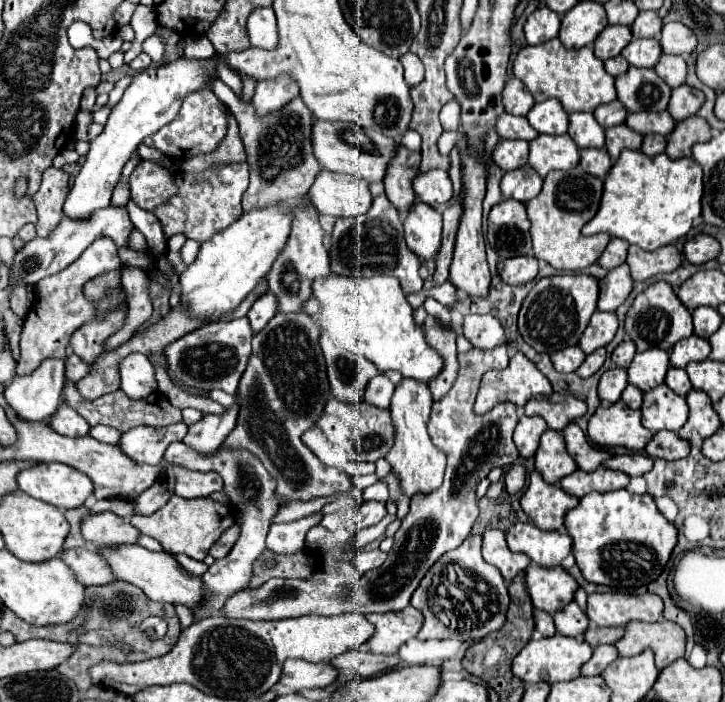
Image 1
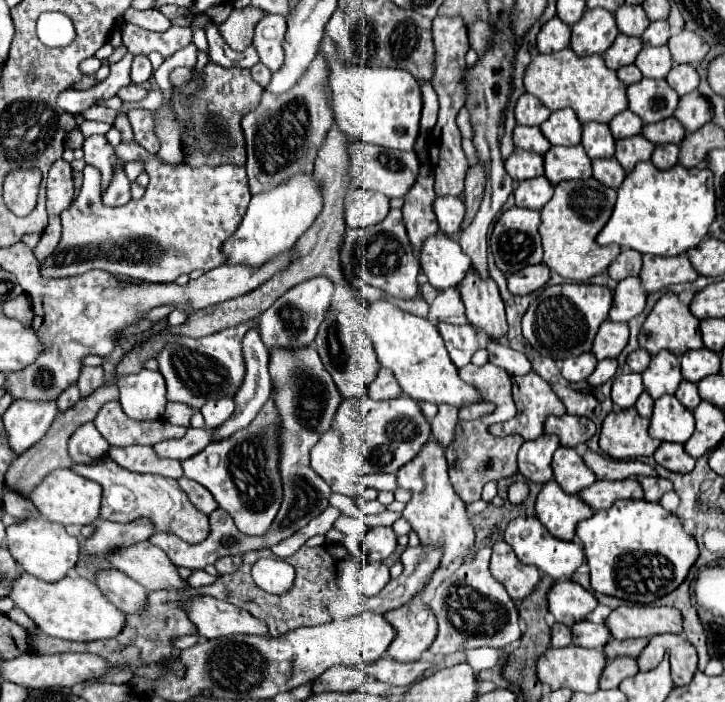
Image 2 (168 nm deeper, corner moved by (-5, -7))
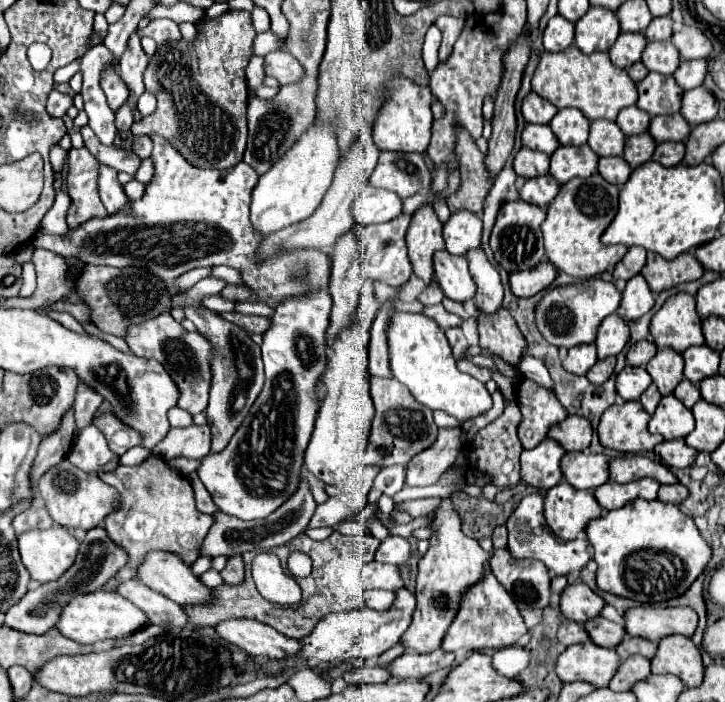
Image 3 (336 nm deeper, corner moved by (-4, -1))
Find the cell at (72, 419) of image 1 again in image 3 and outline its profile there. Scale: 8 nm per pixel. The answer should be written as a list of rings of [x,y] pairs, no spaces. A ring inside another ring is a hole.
[[[94,424],[82,428],[76,434],[72,450],[68,452],[68,460],[90,474],[114,470],[118,466],[118,454],[108,448],[104,434]]]

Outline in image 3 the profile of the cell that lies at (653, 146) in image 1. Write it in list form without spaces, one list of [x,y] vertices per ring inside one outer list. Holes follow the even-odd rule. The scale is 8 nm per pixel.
[[[660,142],[652,156],[662,166],[676,166],[684,158],[684,144],[682,142]]]

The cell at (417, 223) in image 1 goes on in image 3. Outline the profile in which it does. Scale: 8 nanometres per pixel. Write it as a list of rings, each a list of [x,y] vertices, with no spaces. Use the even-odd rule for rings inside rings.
[[[446,250],[434,252],[434,280],[442,288],[444,296],[458,302],[472,298],[476,292],[476,284],[468,270],[468,260]]]

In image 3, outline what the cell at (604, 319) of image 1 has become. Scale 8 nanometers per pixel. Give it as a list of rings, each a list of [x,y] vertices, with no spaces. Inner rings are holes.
[[[618,314],[606,316],[602,320],[602,324],[598,328],[598,336],[596,336],[598,358],[620,354],[620,350],[626,346],[628,340],[630,340],[628,324]]]

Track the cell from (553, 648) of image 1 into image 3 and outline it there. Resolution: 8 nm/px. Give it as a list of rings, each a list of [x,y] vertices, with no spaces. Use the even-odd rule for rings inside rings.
[[[592,640],[568,646],[556,660],[556,674],[562,682],[588,682],[592,686],[608,686],[620,658],[614,650],[596,646]]]

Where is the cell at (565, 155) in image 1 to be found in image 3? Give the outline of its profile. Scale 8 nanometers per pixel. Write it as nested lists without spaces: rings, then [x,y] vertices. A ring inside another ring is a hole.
[[[558,146],[550,156],[550,174],[564,184],[572,178],[586,178],[596,174],[598,156],[590,152],[590,146]]]

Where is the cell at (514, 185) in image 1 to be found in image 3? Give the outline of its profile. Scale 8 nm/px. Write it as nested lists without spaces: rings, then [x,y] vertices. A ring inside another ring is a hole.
[[[548,174],[546,176],[536,176],[536,178],[528,178],[524,182],[524,186],[520,188],[520,198],[524,202],[546,208],[554,200],[558,190],[560,190],[560,184],[552,176],[548,176]]]

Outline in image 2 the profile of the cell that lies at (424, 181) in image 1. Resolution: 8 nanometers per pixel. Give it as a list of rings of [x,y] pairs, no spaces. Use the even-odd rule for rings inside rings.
[[[439,196],[433,204],[435,214],[437,214],[437,222],[439,222],[439,230],[447,236],[459,234],[461,232],[461,224],[465,218],[465,204],[461,198],[455,196]]]

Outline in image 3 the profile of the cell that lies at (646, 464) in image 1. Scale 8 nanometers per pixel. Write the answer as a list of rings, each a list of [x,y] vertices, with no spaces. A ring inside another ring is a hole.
[[[680,482],[678,484],[662,484],[658,488],[658,500],[662,500],[662,502],[680,504],[686,496],[688,496],[688,490]]]

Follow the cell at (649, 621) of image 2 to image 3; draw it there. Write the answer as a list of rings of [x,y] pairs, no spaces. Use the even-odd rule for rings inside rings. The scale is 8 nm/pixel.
[[[636,606],[624,612],[624,628],[630,636],[642,636],[658,642],[662,636],[682,634],[692,636],[698,624],[698,616],[692,608],[652,608]]]

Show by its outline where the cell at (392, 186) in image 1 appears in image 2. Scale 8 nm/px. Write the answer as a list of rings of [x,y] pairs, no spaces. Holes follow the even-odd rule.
[[[421,164],[419,178],[413,184],[413,188],[407,192],[403,206],[403,220],[415,254],[419,254],[423,242],[429,236],[435,236],[439,232],[433,212],[435,198],[437,194],[433,190],[433,168]]]

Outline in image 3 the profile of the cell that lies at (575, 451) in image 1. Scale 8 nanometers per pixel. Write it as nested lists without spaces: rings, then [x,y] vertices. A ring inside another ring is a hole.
[[[622,456],[622,458],[610,460],[610,480],[612,482],[632,482],[644,476],[654,478],[660,484],[678,482],[664,464],[648,456]]]

